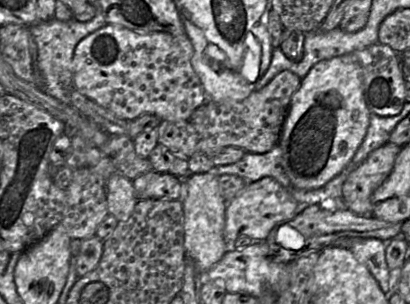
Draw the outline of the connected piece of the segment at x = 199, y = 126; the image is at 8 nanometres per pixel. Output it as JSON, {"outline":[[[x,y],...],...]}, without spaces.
{"outline":[[[285,70],[278,73],[264,88],[251,92],[242,100],[214,101],[208,98],[206,116],[201,123],[162,121],[157,128],[158,143],[187,160],[196,153],[212,158],[228,146],[256,154],[266,153],[278,144],[292,96],[301,80],[293,72]]]}

